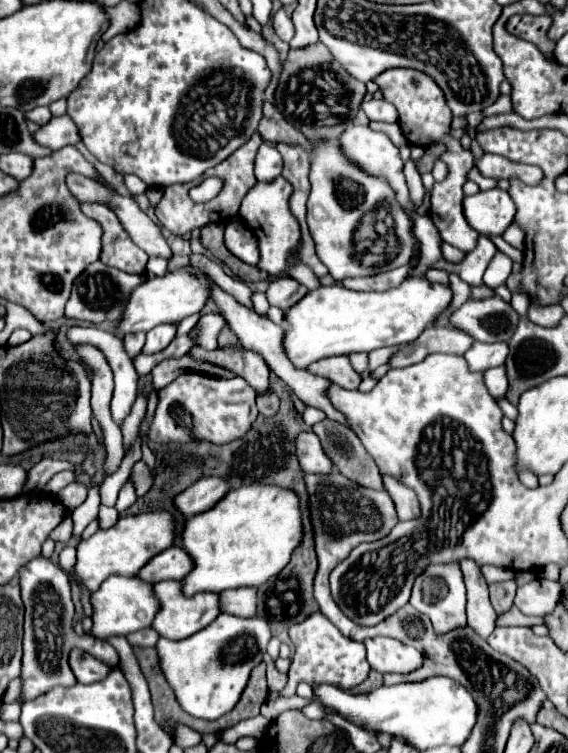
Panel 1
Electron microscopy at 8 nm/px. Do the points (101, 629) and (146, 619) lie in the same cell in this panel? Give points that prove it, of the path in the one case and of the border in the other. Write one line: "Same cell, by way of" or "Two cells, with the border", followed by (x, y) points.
Same cell, by way of (136, 624)

